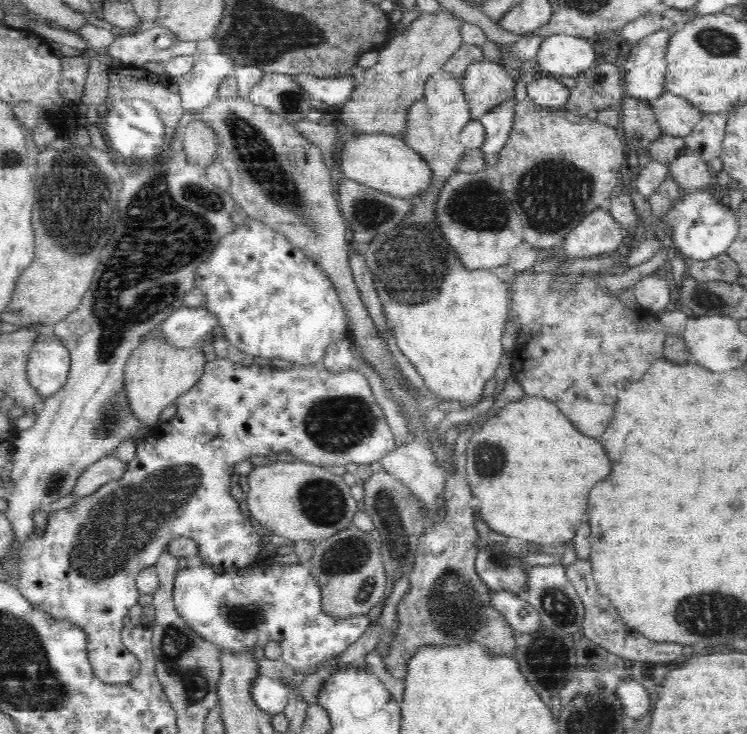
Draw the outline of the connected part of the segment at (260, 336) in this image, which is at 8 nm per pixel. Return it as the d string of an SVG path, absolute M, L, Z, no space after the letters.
M249 217L234 233L221 239L211 258L197 269L195 288L203 291L207 300L202 306L216 313L216 325L224 328L228 342L254 357L284 359L301 365L322 363L326 347L347 338L344 307L324 271L284 236Z

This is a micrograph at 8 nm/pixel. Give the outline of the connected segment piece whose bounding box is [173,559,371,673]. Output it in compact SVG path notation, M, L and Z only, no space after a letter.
M272 559L260 560L245 568L218 574L207 564L178 570L174 576L173 601L180 616L192 630L221 651L241 651L257 645L265 647L272 640L282 648L280 659L290 663L296 671L313 673L326 658L342 654L354 644L370 626L366 615L335 620L321 609L321 590L305 562L280 565Z

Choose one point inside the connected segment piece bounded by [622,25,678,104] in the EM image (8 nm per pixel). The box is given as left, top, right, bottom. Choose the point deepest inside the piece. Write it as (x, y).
(644, 72)

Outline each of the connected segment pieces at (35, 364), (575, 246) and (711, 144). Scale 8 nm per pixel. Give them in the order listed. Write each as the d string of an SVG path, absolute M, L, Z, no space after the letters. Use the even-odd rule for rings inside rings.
M39 335L26 361L29 386L36 394L44 400L55 396L66 384L70 368L70 353L59 337Z
M600 206L592 209L570 232L560 245L564 248L566 261L582 262L588 258L614 254L616 248L627 236L624 229L608 208Z
M723 113L704 114L692 132L684 137L686 148L699 154L708 162L720 156L726 134L726 115Z

